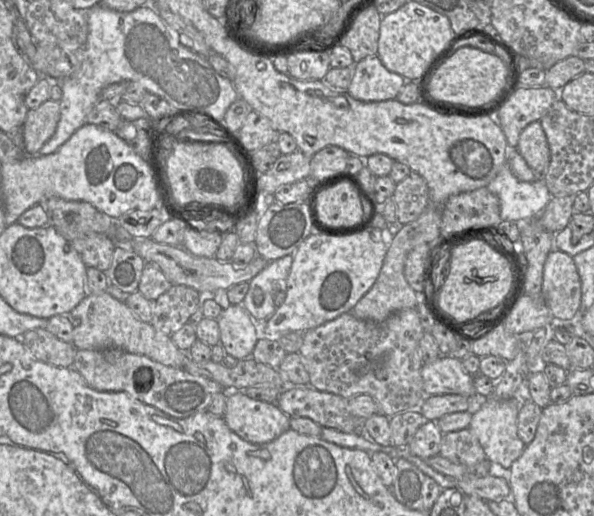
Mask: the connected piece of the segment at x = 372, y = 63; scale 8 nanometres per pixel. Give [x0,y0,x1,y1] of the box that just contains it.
[347,55,406,102]

